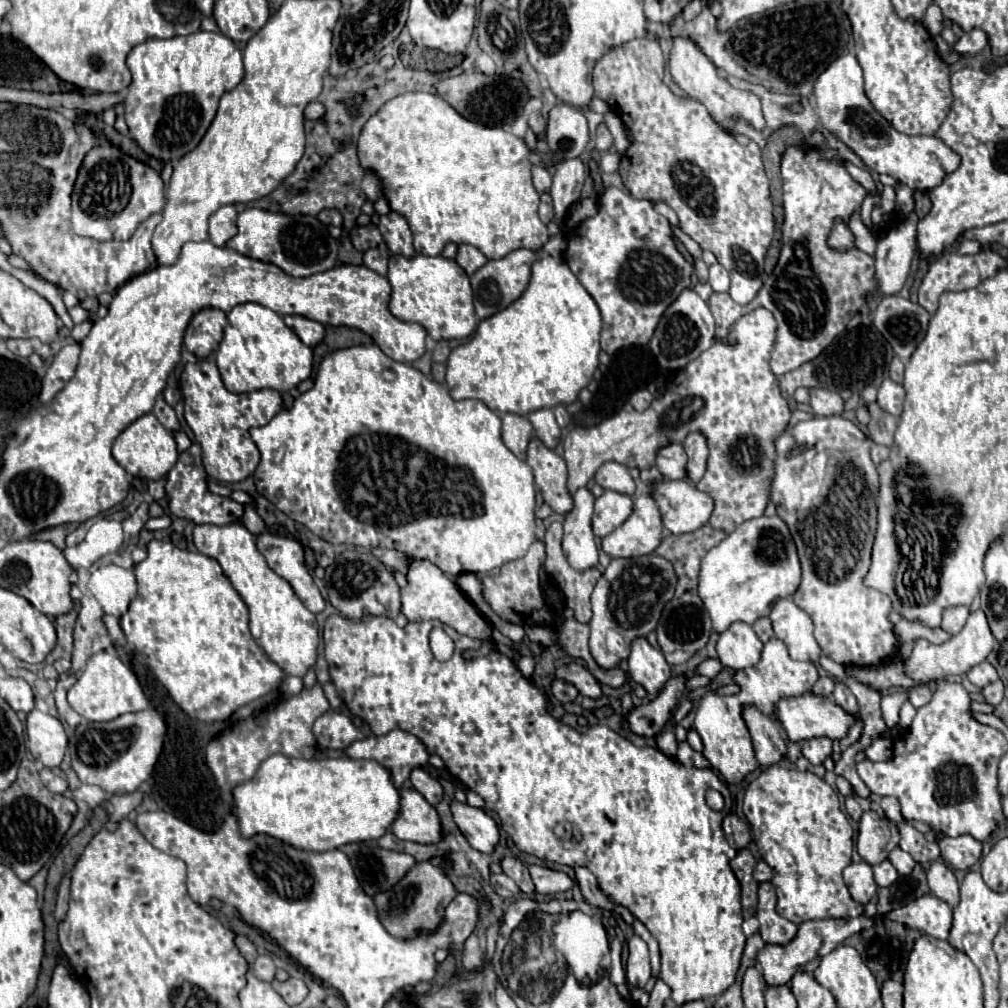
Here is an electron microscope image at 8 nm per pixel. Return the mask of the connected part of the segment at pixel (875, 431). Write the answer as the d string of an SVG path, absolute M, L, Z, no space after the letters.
M871 402L867 404L867 410L869 410L869 436L873 438L873 442L877 444L885 444L885 446L891 446L893 444L893 434L895 434L895 428L897 428L897 418L889 412L885 412L877 402Z

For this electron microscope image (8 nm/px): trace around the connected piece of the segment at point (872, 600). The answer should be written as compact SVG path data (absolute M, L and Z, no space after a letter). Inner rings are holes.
M815 416L797 426L805 430L797 434L797 440L807 440L807 444L795 448L817 450L811 460L815 470L809 464L795 464L801 458L793 456L793 426L777 440L777 464L771 490L771 502L793 532L803 566L803 580L793 600L811 616L815 638L825 656L845 666L877 666L895 654L897 640L893 624L887 618L893 610L891 600L863 586L877 526L875 496L879 492L879 478L869 456L873 442L853 422L841 416ZM781 484L793 484L793 490L781 492Z

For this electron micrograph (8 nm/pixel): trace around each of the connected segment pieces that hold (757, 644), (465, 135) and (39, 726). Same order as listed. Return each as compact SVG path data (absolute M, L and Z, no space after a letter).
M733 622L717 640L717 654L721 664L741 670L755 666L761 656L763 642L757 638L755 630L745 622Z
M413 92L413 94L403 94L397 96L393 100L389 100L387 104L381 106L381 110L369 118L369 122L365 124L361 136L359 136L359 162L361 168L365 172L373 172L377 174L377 178L383 184L383 194L391 206L393 212L405 216L405 220L409 222L409 228L413 232L413 240L415 240L415 252L417 254L425 254L425 256L437 256L441 254L443 246L447 242L455 242L455 244L471 244L475 248L479 248L489 260L495 258L503 258L505 254L517 250L517 248L529 248L529 250L539 250L547 240L547 226L539 220L537 216L537 208L539 208L539 192L533 188L533 180L531 180L531 168L533 164L529 162L529 154L531 150L527 148L523 138L513 136L511 132L507 132L505 128L489 128L477 122L471 122L467 118L463 118L457 110L453 110L453 106L449 106L449 102L445 102L441 96L437 94L423 94L423 92Z
M39 710L29 712L27 738L29 750L35 760L41 760L47 768L55 768L63 762L67 750L67 734L57 718Z

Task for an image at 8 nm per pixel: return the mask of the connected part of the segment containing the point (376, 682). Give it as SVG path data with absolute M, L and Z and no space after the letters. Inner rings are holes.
M333 614L327 618L327 628L323 626L323 638L325 638L325 660L329 664L329 674L337 694L341 697L352 715L361 716L369 728L373 730L375 736L383 736L395 728L405 730L413 736L417 736L429 754L437 754L445 766L449 768L449 772L453 776L457 776L467 788L471 788L473 792L477 792L479 796L483 796L485 806L491 812L497 812L503 830L507 832L507 836L515 842L515 846L531 856L537 856L541 860L551 860L557 864L567 864L567 866L587 866L593 876L597 878L599 888L617 904L631 908L633 916L637 920L641 920L647 930L657 938L659 948L661 948L661 978L665 980L665 984L671 986L671 998L675 1000L675 1004L685 1004L691 1000L701 1000L701 998L713 998L723 994L733 982L735 982L735 974L739 970L741 964L741 956L745 950L745 934L741 930L741 888L739 882L731 870L731 866L727 864L727 856L729 860L735 856L735 852L731 850L731 846L725 840L721 822L725 818L723 812L713 812L707 804L705 804L705 792L707 788L717 788L719 792L729 792L727 786L717 778L717 774L709 768L699 770L699 768L683 768L675 758L665 756L661 750L653 748L653 746L643 746L643 748L635 748L629 740L621 738L617 732L613 732L607 726L591 726L585 734L579 734L575 728L571 726L563 726L559 724L549 712L547 712L547 697L539 688L528 678L523 676L515 662L511 658L507 658L505 654L493 650L487 656L479 656L473 658L471 662L465 662L461 658L463 650L479 650L481 648L481 640L457 634L453 628L443 626L437 620L431 622L409 622L405 628L395 626L395 622L391 618L385 616L371 616L367 620L359 620L359 622L351 622L345 616ZM433 628L443 628L445 632L449 632L451 640L455 642L455 654L451 660L447 662L439 662L433 658L431 648L429 648L429 640L427 634ZM587 836L593 836L591 844L587 842Z

